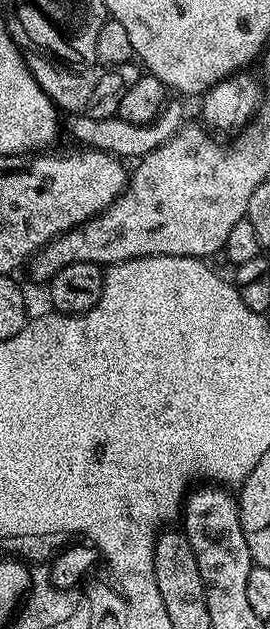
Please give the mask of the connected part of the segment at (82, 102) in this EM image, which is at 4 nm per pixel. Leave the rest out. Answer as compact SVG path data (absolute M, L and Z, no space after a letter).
M41 52L29 54L27 61L31 76L35 76L35 84L47 92L47 96L53 101L58 111L72 116L91 116L91 120L103 120L112 118L119 108L119 100L123 100L123 95L127 93L127 88L135 84L143 73L142 67L136 61L115 64L114 66L86 66L84 68L65 68L69 70L60 70L56 66L58 63L52 57L46 56Z

